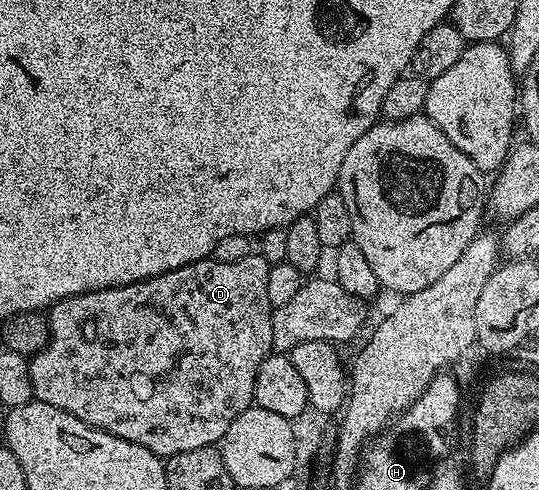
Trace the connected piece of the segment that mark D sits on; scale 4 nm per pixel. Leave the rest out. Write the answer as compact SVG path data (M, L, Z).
M253 254L253 256L244 256L241 260L216 259L199 260L193 264L182 266L178 270L158 274L149 280L78 294L52 305L46 312L50 333L48 345L37 356L31 357L28 362L33 397L50 406L58 406L58 410L66 410L66 414L74 414L74 418L86 422L92 428L109 432L118 438L126 438L126 442L146 446L146 450L150 450L161 458L167 458L174 454L186 454L186 450L198 450L219 445L220 441L224 439L226 430L230 430L230 422L234 422L234 418L238 418L238 414L253 407L256 394L256 375L262 362L273 351L273 306L270 297L266 294L266 278L270 265L264 261L263 256Z

